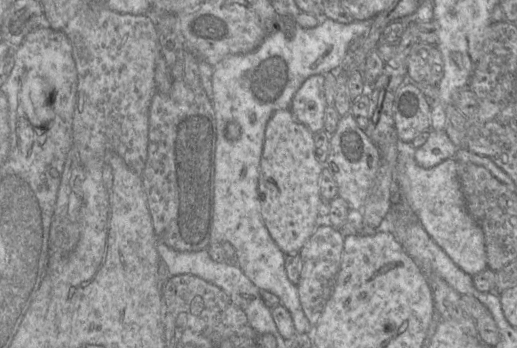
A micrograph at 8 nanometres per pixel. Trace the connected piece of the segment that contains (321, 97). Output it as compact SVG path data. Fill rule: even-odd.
M324 75L309 77L294 95L290 110L313 134L324 130L326 100Z

